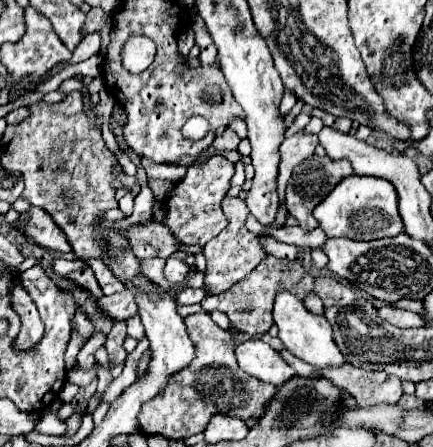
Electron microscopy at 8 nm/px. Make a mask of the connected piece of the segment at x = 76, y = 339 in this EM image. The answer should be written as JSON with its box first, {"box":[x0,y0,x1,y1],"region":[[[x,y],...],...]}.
{"box":[64,309,94,369],"region":[[[78,309],[76,315],[74,315],[74,329],[70,333],[70,341],[68,341],[66,353],[64,353],[66,369],[76,367],[76,355],[86,345],[86,341],[92,337],[92,333],[94,333],[92,321],[88,319],[88,315],[82,309]]]}

